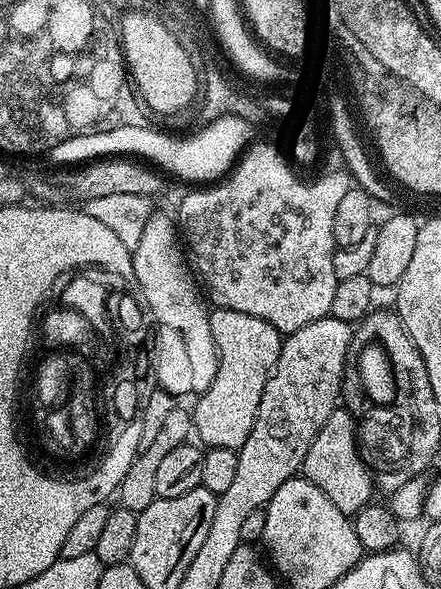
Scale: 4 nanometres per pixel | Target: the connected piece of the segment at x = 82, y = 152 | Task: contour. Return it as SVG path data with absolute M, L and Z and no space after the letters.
M224 115L209 120L200 127L204 128L189 136L171 136L170 133L159 132L151 126L118 126L118 130L102 130L102 134L82 134L78 138L70 138L52 148L50 159L56 164L80 166L101 158L139 158L151 162L165 173L168 171L180 180L215 182L228 175L232 165L239 160L240 153L248 147L250 124L242 117Z

